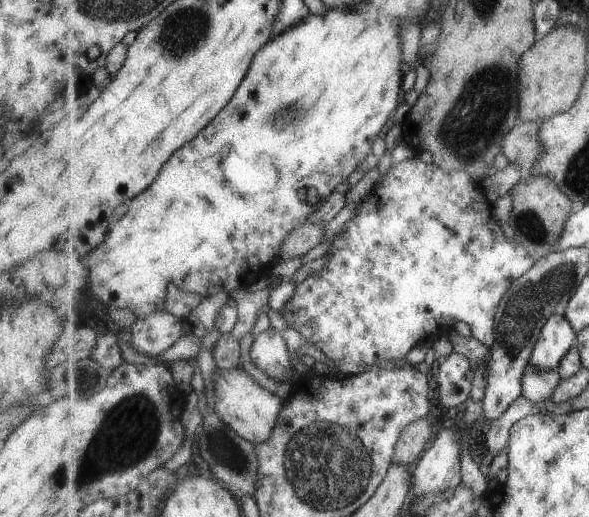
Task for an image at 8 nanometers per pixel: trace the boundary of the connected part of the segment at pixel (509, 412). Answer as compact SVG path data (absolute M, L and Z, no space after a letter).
M522 395L498 419L492 421L486 433L486 443L491 454L497 456L508 447L512 426L528 416L528 405L534 405L534 402Z

